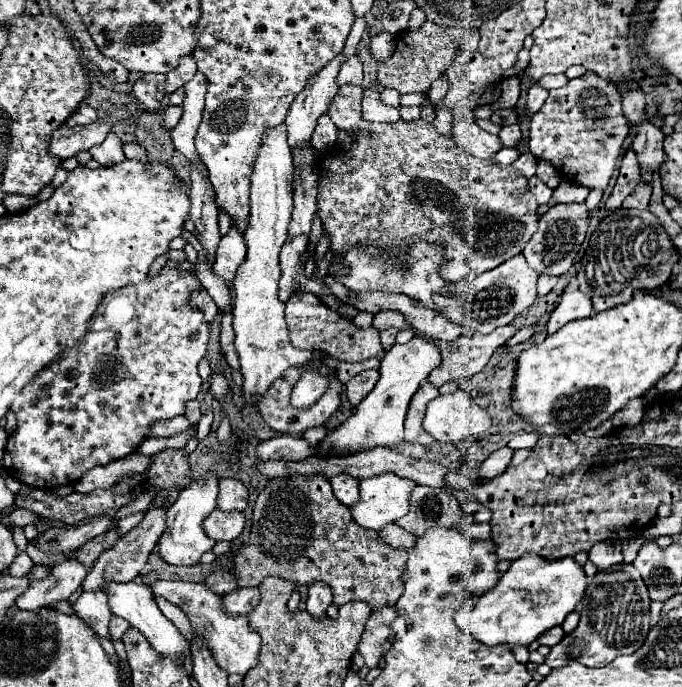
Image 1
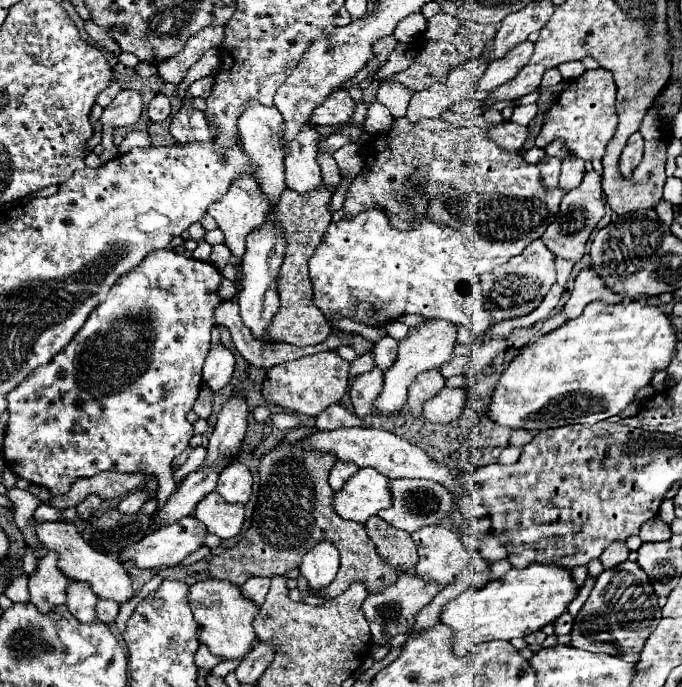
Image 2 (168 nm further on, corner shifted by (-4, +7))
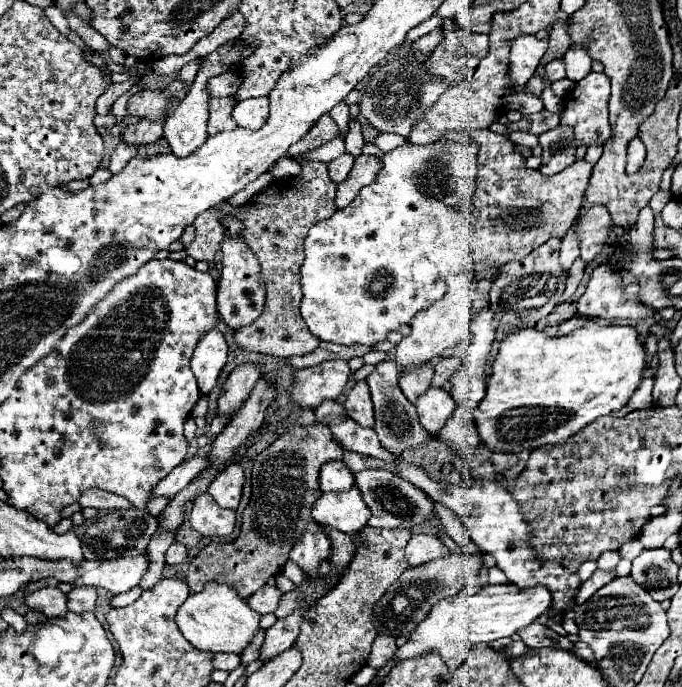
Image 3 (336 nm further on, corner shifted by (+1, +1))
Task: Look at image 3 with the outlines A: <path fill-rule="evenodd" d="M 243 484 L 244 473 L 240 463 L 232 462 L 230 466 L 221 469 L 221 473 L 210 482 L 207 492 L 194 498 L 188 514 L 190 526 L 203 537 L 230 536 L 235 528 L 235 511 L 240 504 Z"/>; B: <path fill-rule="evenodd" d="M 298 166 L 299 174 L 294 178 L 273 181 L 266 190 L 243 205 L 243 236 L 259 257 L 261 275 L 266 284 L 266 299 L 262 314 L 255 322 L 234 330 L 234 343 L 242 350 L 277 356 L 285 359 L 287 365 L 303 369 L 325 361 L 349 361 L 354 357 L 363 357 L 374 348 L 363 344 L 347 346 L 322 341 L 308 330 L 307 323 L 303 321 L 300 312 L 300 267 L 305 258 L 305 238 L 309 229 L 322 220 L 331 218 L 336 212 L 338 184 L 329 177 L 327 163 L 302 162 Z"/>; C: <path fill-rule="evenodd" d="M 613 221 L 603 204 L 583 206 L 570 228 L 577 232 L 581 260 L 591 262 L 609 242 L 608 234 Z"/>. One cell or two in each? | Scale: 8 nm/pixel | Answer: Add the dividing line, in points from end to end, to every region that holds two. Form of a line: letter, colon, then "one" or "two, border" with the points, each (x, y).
A: two, border (207, 491), (222, 507), (235, 510)
B: two, border (321, 340), (311, 351), (291, 355), (285, 359)
C: one

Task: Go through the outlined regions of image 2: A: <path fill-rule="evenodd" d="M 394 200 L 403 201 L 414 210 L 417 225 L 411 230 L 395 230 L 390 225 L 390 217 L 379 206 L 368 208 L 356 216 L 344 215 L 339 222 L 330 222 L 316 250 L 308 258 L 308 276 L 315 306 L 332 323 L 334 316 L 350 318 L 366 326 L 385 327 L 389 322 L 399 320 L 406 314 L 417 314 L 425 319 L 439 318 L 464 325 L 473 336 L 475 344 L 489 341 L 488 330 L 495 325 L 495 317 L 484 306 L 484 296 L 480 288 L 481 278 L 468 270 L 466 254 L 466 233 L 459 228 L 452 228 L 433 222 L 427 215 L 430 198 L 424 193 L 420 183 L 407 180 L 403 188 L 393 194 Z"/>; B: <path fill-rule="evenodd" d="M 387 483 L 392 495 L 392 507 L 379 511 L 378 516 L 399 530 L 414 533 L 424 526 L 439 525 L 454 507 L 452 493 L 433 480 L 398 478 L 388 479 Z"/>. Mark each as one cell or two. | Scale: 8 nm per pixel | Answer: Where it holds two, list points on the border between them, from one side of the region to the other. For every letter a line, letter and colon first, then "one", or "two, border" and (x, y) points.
A: one
B: one

